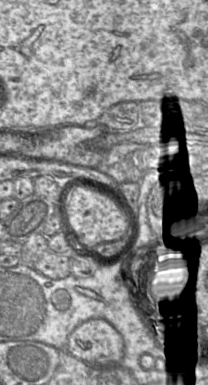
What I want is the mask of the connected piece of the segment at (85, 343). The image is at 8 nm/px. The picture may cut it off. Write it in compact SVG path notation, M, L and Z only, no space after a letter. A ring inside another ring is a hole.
M90 319L74 329L64 350L92 366L117 366L124 356L124 341L108 321Z

